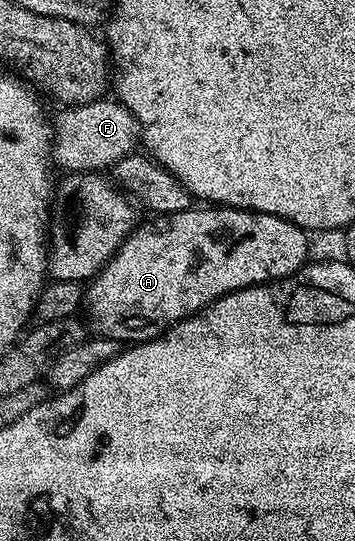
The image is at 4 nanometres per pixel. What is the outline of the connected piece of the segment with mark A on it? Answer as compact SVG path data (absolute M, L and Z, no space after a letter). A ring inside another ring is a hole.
M191 206L185 208L182 212L168 212L155 215L150 221L139 223L135 227L133 234L125 240L116 253L107 264L98 271L97 276L89 281L88 287L84 292L84 304L88 309L90 307L89 323L94 323L93 331L99 336L107 336L119 342L141 342L144 340L155 340L163 332L169 330L174 324L179 324L181 320L187 320L189 316L194 316L202 309L213 304L222 296L227 296L229 292L235 292L241 288L250 288L254 284L269 284L277 282L292 275L293 272L299 272L303 264L307 263L310 252L310 244L307 233L296 227L292 222L284 218L276 218L272 214L263 212L246 212L242 208L223 208L221 206Z

